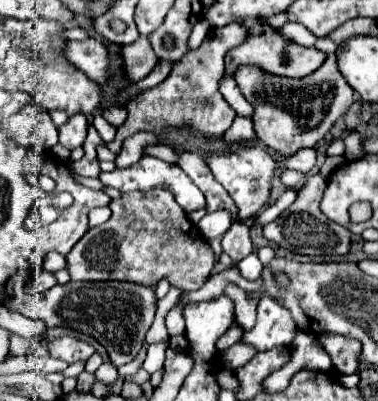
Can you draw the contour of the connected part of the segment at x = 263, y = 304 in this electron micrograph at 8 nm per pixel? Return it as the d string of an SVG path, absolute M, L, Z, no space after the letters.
M261 296L257 308L257 324L253 330L243 332L241 344L253 346L257 352L273 346L289 346L295 338L295 322L291 314L269 296Z

